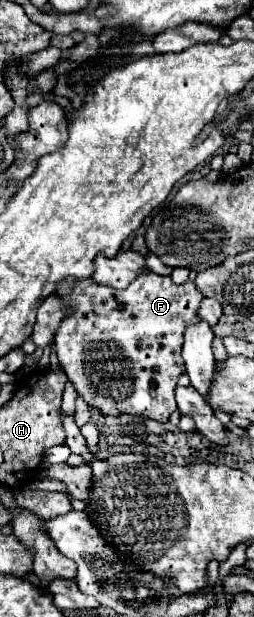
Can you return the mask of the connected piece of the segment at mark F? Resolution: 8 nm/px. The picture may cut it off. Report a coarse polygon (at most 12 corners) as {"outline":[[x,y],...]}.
{"outline":[[59,282],[59,364],[103,414],[167,422],[195,282]]}

